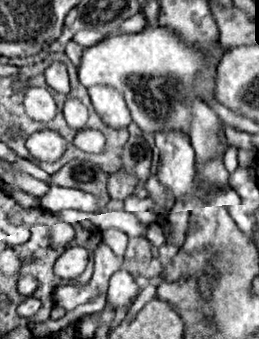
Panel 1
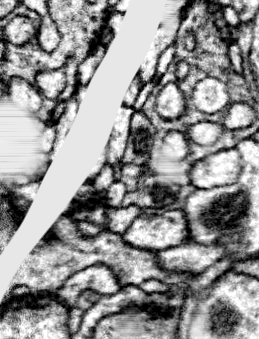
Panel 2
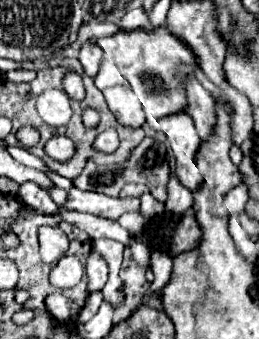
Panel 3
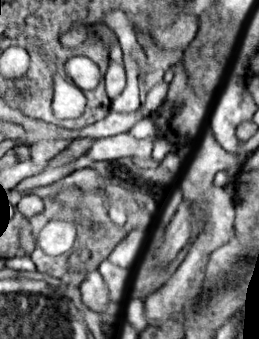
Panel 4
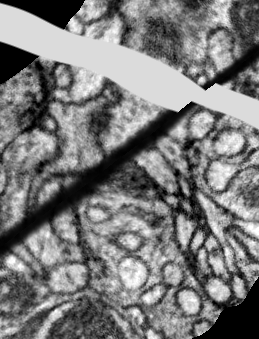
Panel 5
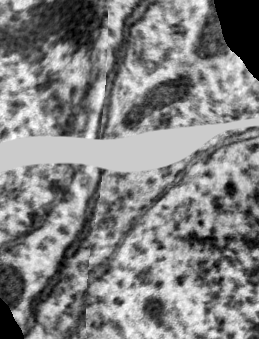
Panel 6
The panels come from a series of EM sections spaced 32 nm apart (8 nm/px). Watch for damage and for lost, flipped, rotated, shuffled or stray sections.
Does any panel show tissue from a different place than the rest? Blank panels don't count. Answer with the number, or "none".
6

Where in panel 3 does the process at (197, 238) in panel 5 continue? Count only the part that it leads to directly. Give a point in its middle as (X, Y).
(31, 193)

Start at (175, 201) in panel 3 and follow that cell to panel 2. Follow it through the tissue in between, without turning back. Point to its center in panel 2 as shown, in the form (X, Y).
(119, 220)

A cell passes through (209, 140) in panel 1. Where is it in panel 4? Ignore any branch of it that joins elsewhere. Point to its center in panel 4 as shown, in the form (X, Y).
(179, 233)

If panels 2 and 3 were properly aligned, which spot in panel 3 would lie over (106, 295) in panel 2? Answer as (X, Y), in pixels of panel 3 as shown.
(247, 193)

